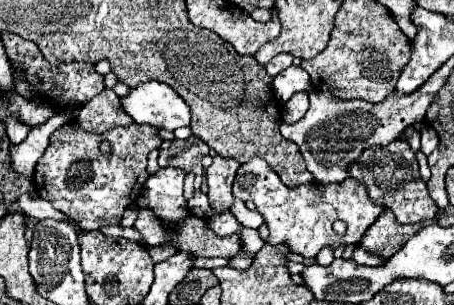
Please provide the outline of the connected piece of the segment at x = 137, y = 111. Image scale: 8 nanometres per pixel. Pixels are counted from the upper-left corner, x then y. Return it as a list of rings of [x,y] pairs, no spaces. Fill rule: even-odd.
[[[143,82],[135,88],[129,90],[127,96],[121,96],[121,110],[131,116],[133,122],[137,124],[151,124],[163,130],[175,130],[181,126],[189,126],[191,122],[191,110],[187,106],[187,102],[167,84],[163,82]]]

